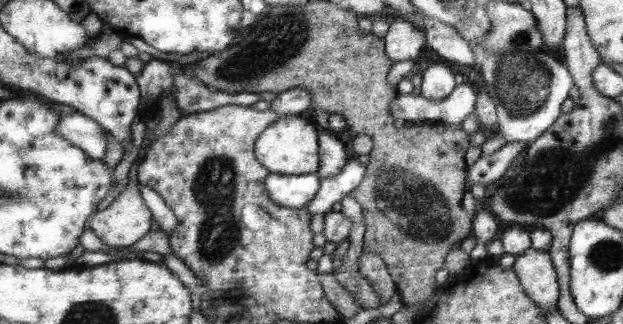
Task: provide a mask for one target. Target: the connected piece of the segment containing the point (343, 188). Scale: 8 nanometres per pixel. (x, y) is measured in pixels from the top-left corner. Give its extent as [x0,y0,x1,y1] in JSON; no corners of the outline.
[303,160,365,216]

